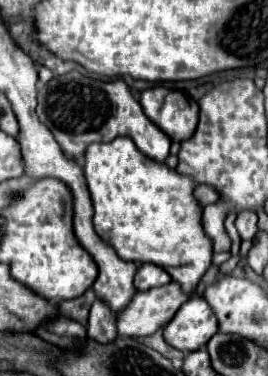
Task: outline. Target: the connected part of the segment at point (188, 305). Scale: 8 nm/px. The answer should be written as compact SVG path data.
M192 296L164 328L164 338L170 346L182 352L194 352L218 332L218 320L210 304L202 296Z

